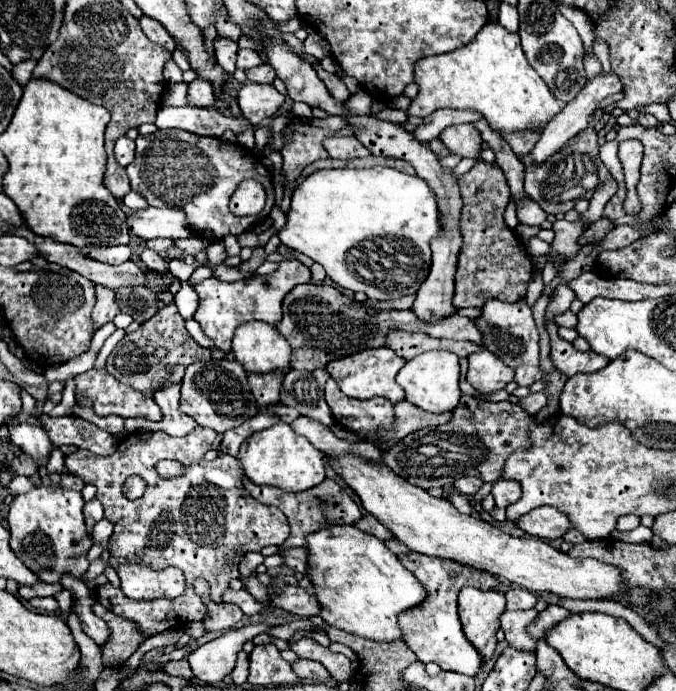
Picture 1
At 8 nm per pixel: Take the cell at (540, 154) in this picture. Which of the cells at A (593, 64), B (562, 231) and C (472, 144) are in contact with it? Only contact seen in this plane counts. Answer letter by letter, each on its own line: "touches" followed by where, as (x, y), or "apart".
A: touches (595, 77)
B: apart
C: apart

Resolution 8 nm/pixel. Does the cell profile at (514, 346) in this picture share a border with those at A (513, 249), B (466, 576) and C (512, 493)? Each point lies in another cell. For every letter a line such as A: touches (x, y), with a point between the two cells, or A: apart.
A: touches (501, 300)
B: apart
C: apart

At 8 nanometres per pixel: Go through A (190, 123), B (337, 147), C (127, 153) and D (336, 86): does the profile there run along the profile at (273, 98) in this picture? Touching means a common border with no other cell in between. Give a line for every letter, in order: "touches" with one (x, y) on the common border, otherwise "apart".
A: touches (248, 121)
B: apart
C: apart
D: apart

